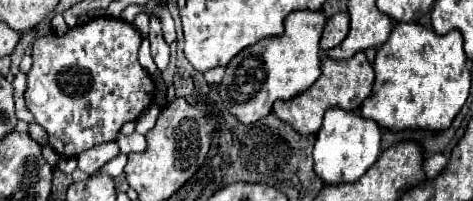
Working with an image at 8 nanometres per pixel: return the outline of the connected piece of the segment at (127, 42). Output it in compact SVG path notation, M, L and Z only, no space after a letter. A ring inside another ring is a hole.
M112 17L92 19L76 25L66 35L46 35L34 41L32 47L32 69L28 73L28 89L24 93L26 107L36 123L48 133L48 141L60 157L78 157L82 151L114 141L120 127L128 121L136 121L144 109L150 107L154 97L154 81L138 63L140 31Z

